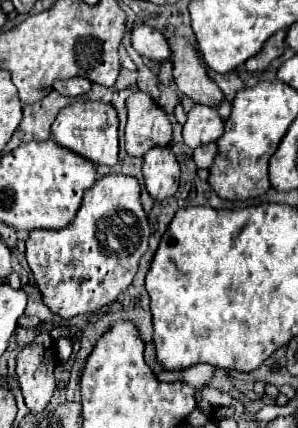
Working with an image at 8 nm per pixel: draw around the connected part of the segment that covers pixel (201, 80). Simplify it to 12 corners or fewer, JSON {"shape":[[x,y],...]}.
{"shape":[[170,37],[174,83],[194,103],[216,107],[224,93],[194,43]]}

